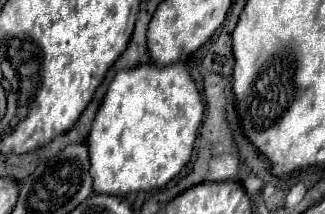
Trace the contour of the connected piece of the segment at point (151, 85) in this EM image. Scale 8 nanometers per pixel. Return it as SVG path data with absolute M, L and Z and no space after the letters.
M181 61L157 67L153 63L119 71L97 111L93 129L87 137L93 191L107 195L127 195L131 191L151 191L167 185L191 159L197 129L203 119L203 103L195 81Z

